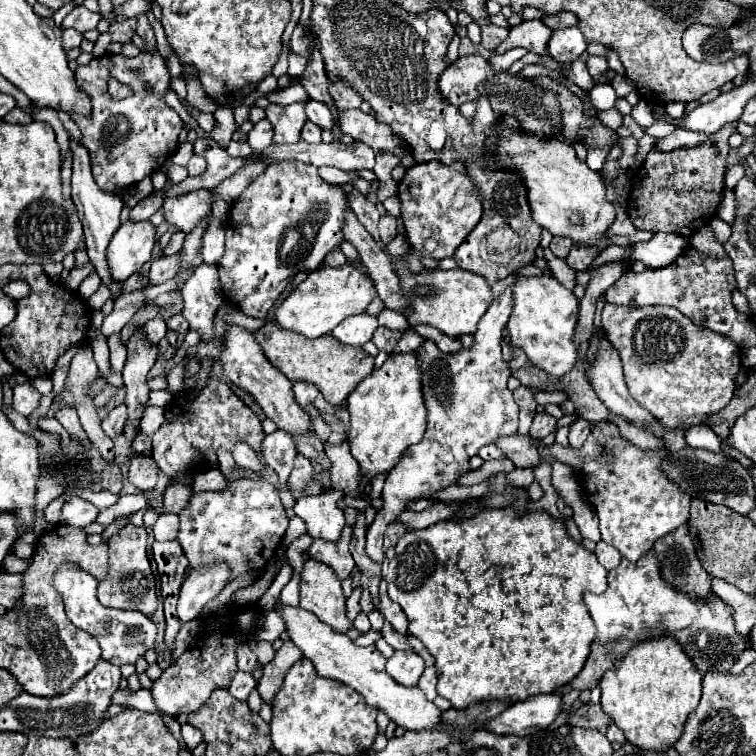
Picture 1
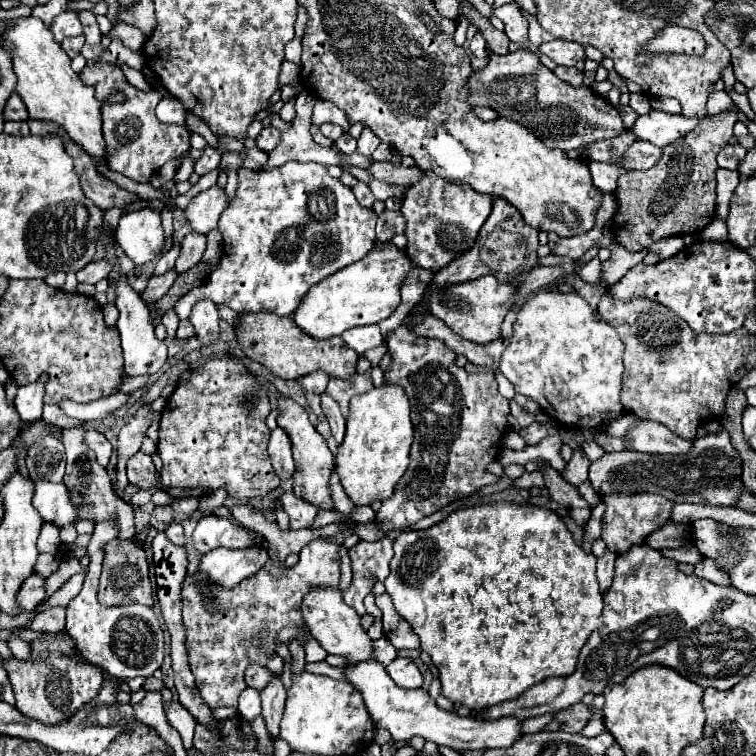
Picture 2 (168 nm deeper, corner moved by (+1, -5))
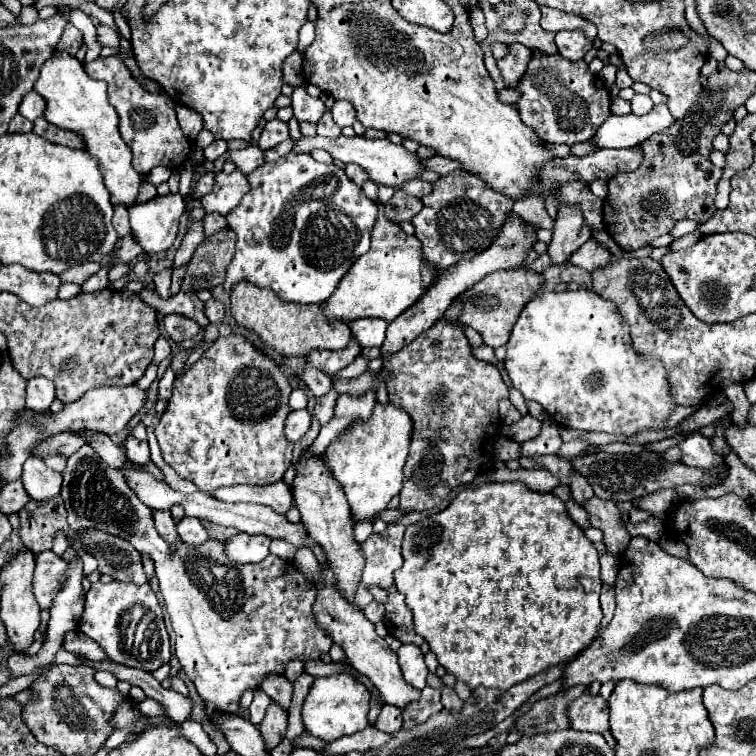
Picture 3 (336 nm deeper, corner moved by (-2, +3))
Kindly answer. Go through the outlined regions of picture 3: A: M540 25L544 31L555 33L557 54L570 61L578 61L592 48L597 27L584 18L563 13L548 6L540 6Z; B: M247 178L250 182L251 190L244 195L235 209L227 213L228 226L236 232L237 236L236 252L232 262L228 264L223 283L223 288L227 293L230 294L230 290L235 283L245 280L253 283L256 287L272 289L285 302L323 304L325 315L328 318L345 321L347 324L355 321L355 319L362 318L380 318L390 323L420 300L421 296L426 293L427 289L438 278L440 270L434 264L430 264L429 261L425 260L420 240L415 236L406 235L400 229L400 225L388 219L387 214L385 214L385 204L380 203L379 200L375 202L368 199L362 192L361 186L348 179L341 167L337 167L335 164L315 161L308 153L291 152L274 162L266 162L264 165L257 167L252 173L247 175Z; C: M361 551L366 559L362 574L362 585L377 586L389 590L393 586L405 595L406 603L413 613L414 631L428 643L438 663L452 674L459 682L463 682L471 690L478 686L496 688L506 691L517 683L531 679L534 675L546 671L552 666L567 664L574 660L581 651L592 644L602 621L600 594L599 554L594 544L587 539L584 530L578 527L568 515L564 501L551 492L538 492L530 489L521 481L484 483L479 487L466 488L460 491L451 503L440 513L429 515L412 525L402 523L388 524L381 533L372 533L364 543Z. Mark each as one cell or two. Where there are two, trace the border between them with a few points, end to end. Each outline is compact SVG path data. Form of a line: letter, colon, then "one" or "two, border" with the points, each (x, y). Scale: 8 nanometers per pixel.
A: two, border (555, 33), (563, 29), (579, 28), (593, 39)
B: two, border (376, 202), (369, 248), (351, 265), (323, 304)
C: two, border (406, 526), (400, 546), (402, 563), (393, 573), (395, 585)

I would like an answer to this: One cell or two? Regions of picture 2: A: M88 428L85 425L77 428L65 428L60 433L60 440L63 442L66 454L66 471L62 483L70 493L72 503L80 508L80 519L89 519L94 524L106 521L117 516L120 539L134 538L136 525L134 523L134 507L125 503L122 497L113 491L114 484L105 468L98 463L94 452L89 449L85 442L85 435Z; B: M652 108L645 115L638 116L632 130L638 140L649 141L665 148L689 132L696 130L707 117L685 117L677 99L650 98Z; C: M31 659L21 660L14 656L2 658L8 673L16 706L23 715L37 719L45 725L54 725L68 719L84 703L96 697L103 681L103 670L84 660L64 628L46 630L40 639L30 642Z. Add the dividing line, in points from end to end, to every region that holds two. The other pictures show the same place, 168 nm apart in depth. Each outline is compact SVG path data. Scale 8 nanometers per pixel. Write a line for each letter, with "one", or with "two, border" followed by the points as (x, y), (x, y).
A: one
B: two, border (652, 108), (667, 111), (681, 114)
C: one

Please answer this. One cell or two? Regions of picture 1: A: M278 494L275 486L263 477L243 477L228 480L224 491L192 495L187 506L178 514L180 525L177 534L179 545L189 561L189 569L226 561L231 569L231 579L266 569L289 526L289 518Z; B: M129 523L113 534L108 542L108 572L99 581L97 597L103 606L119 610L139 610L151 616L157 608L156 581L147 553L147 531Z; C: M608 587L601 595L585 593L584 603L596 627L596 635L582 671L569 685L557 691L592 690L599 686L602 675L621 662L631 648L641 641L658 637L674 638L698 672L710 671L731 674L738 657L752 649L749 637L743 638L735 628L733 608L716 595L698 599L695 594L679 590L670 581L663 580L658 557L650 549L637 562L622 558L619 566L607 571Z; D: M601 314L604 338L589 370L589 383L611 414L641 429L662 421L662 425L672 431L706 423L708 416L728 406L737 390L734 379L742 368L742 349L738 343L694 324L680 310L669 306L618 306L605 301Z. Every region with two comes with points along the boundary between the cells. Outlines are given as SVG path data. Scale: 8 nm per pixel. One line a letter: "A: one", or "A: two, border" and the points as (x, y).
A: one
B: one
C: one
D: two, border (604, 338), (619, 356), (622, 364), (623, 378), (630, 395), (657, 420)

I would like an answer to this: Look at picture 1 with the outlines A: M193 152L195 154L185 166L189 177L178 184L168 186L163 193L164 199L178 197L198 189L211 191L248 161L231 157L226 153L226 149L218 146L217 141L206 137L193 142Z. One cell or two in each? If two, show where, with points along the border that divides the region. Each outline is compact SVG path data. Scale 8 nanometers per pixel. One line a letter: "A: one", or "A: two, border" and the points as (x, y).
A: two, border (195, 153), (205, 160), (205, 170), (199, 175), (189, 176)

